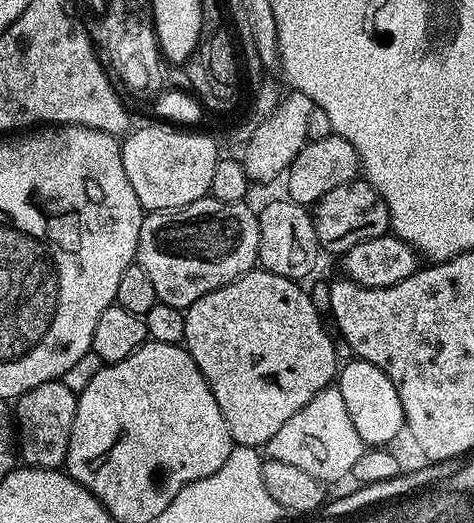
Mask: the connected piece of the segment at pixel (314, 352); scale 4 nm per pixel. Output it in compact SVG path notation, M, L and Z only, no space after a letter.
M254 269L245 275L240 275L235 281L231 281L211 293L199 297L199 301L195 301L190 307L184 308L185 342L183 346L195 361L195 365L199 365L199 369L215 397L215 401L219 405L219 409L223 413L223 421L227 421L227 429L238 448L264 448L271 441L271 437L275 437L275 433L279 433L279 429L283 429L284 423L291 421L291 417L295 417L295 413L299 413L299 409L303 409L303 405L307 405L307 401L311 401L323 388L330 386L338 374L337 351L333 348L333 343L329 340L324 325L321 324L321 315L317 312L312 297L301 287L304 286L296 279L279 277L275 273L264 269Z

